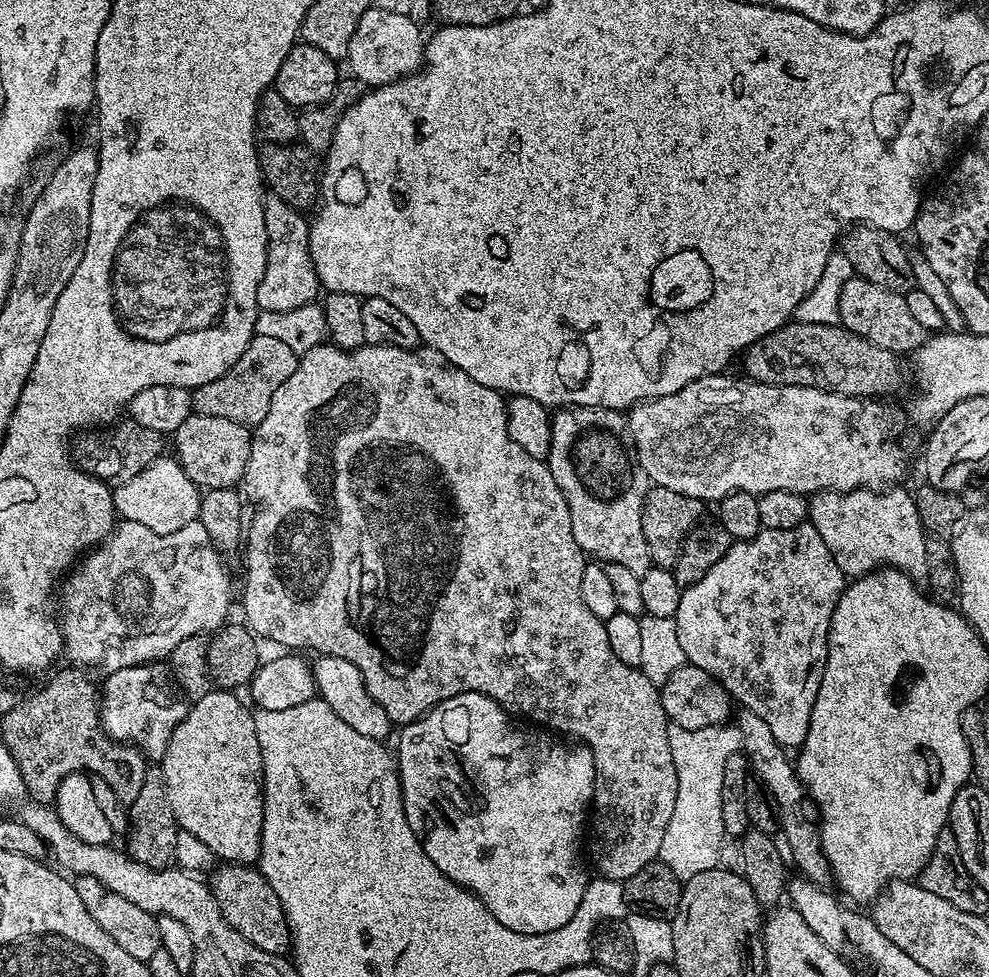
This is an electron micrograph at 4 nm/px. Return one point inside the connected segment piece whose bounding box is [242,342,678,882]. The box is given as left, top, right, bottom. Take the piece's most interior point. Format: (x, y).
(394, 523)

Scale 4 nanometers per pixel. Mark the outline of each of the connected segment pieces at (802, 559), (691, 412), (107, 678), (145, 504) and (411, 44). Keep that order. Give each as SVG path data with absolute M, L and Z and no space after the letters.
M805 522L794 529L770 529L761 527L760 532L749 540L738 540L733 542L730 550L706 570L698 582L694 582L689 588L683 589L678 602L678 610L674 617L676 629L678 630L678 643L682 646L682 654L685 661L710 674L716 681L728 691L729 696L740 708L750 710L770 726L774 733L774 738L786 750L799 749L804 743L806 734L810 730L810 714L814 710L814 702L818 698L820 683L826 670L828 661L828 631L830 630L830 618L834 614L834 606L838 606L838 598L844 593L846 587L846 577L842 570L838 570L838 562L834 562L834 554L826 550L826 542L822 542L822 534L812 528L811 523Z
M729 374L703 376L690 386L682 386L674 394L666 394L657 400L644 400L641 404L633 404L627 409L628 435L631 447L634 449L635 459L642 466L649 481L658 487L676 490L684 496L703 502L719 502L731 492L748 492L757 498L768 491L784 490L794 492L805 498L818 492L852 492L855 488L871 488L883 490L889 486L901 483L904 476L904 452L896 441L896 416L876 398L861 398L859 396L843 396L830 394L826 390L807 388L806 386L778 386L777 384L758 384L747 378L735 380Z
M163 663L139 664L138 666L126 666L122 670L114 670L103 677L100 694L100 727L104 733L116 741L117 744L130 744L140 749L145 757L152 762L163 761L166 754L166 746L170 746L170 738L182 722L186 711L185 701L174 683L174 677Z
M165 454L150 462L150 466L130 478L130 482L115 485L112 501L117 517L139 522L154 530L154 534L174 534L174 530L182 530L182 526L199 517L201 495L201 489L188 477L180 461Z
M375 6L368 8L354 30L354 38L348 43L346 64L352 67L351 75L361 80L369 89L381 88L421 71L424 62L425 37L412 16L393 14Z

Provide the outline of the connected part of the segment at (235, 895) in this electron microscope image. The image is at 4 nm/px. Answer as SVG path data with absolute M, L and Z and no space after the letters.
M224 862L210 877L212 896L222 910L222 918L226 918L228 925L238 930L238 934L242 934L246 942L267 952L284 954L289 951L292 935L288 929L288 919L282 910L282 902L278 902L274 886L270 886L268 879L260 873L259 867Z

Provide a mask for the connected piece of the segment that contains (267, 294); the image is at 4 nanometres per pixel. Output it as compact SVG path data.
M268 194L264 198L264 217L266 218L266 270L258 286L256 307L259 311L297 310L313 303L321 295L320 279L316 276L314 262L310 258L308 245L309 221L305 213L282 202L282 198Z

